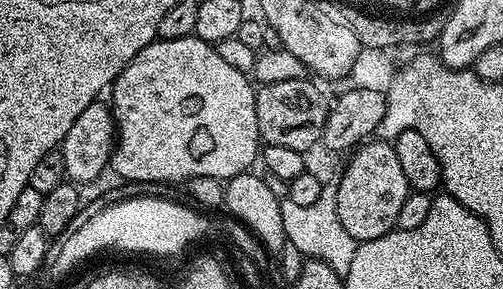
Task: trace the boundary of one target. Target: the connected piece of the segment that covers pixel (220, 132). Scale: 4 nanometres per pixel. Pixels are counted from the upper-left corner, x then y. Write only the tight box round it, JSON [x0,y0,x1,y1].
[111,34,262,184]

